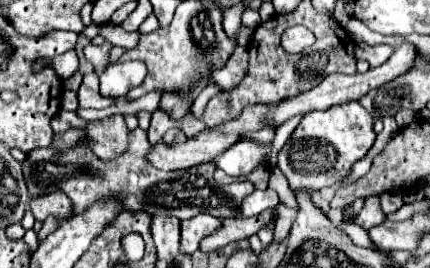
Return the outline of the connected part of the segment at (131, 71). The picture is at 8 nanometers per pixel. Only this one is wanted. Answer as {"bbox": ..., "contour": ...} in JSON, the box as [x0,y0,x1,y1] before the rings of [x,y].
{"bbox":[100,62,146,98],"contour":[[[116,62],[100,74],[100,94],[104,98],[126,96],[132,88],[140,86],[146,76],[144,62]]]}

